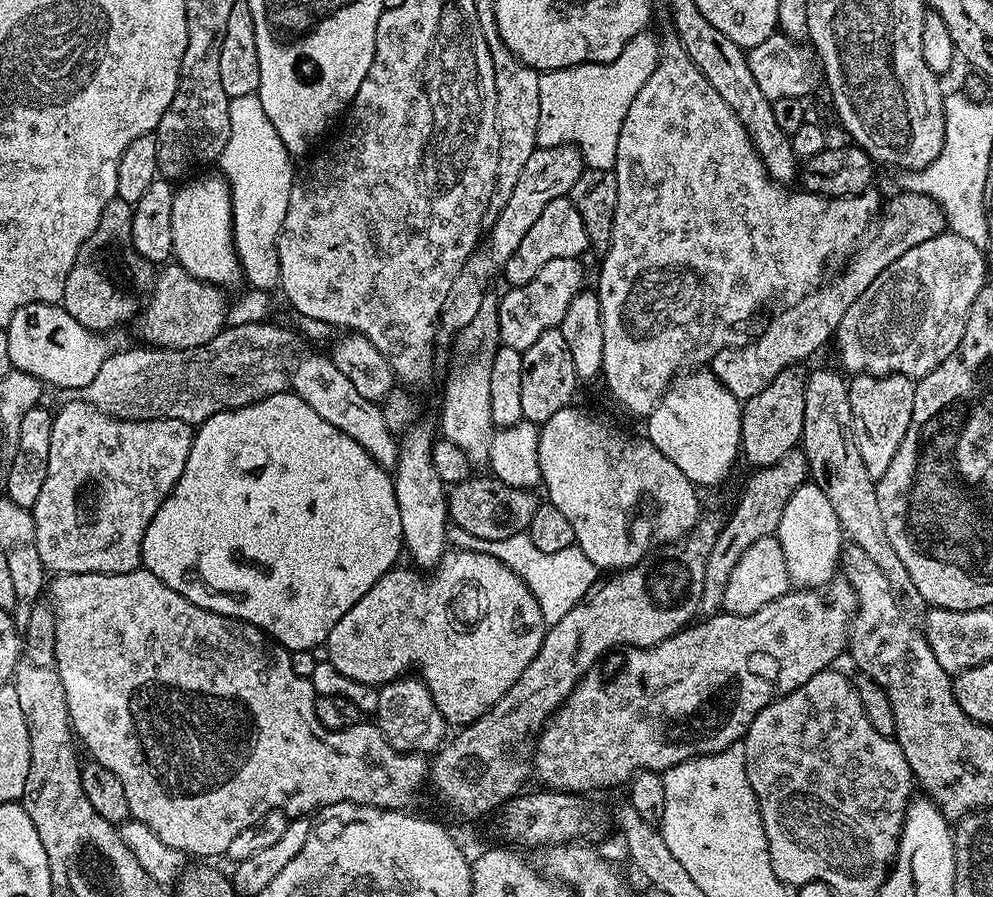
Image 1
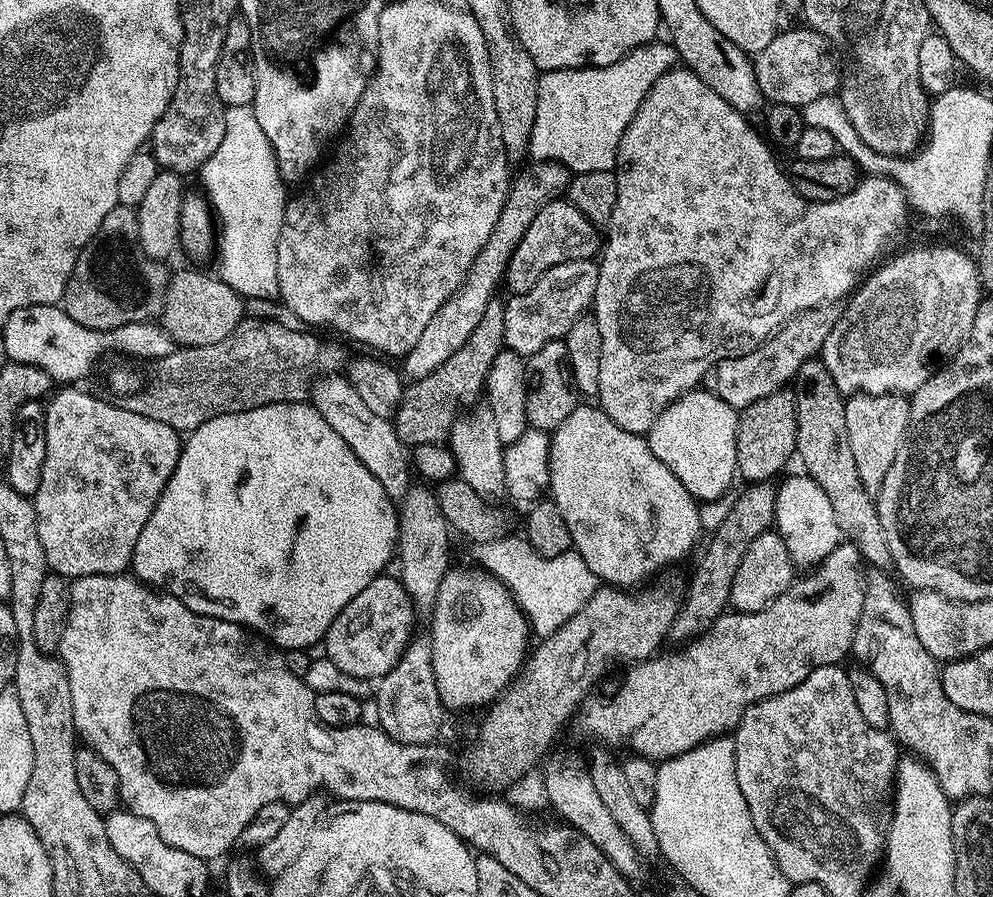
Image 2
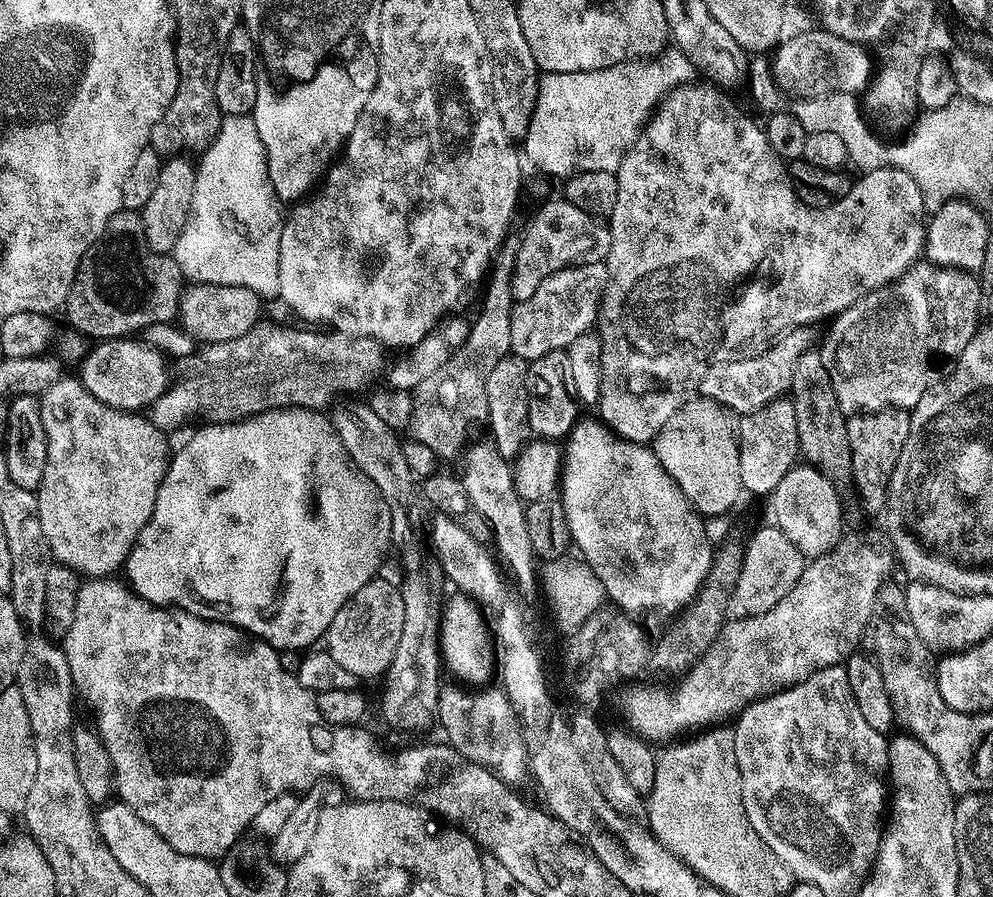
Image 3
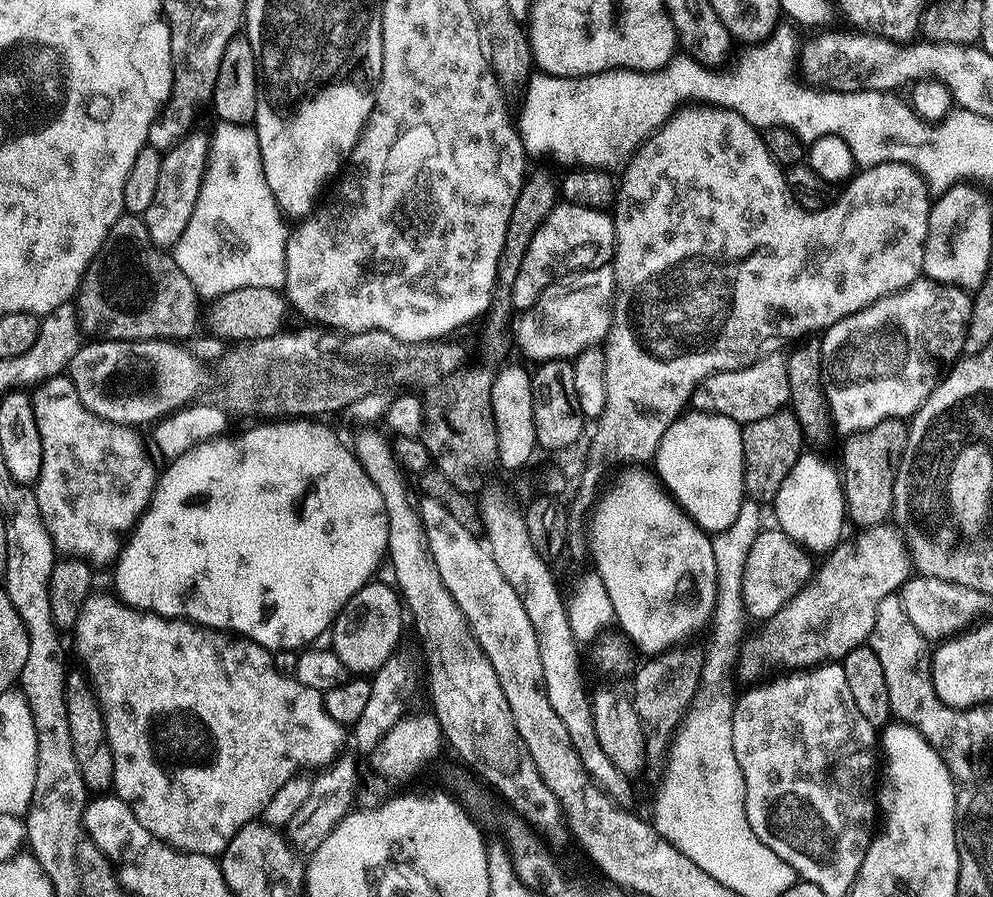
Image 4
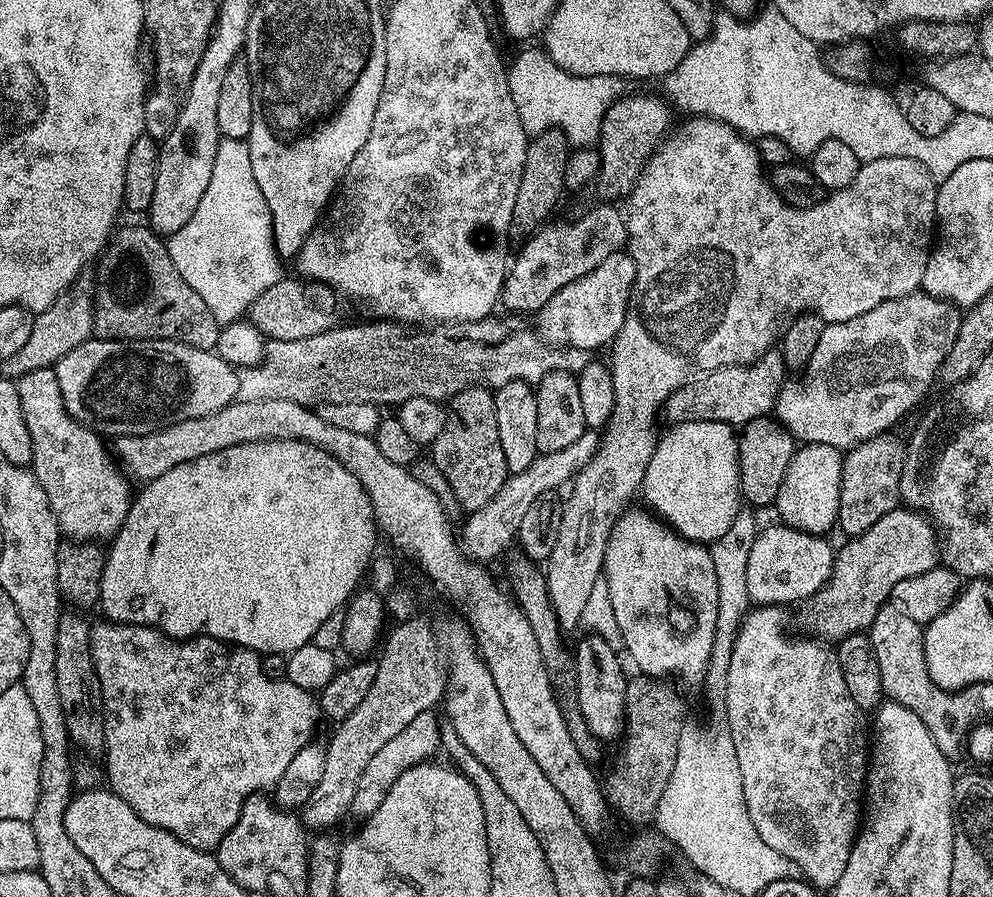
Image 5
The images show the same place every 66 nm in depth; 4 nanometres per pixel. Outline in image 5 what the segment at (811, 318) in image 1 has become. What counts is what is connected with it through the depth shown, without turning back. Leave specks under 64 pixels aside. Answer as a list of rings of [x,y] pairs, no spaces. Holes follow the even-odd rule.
[[[769,350],[754,364],[746,364],[738,368],[719,368],[716,372],[705,372],[699,378],[685,383],[679,393],[671,396],[666,405],[666,413],[672,422],[688,420],[712,420],[731,426],[745,426],[749,422],[769,415],[776,405],[777,394],[786,379],[786,368],[782,363],[781,353]]]

